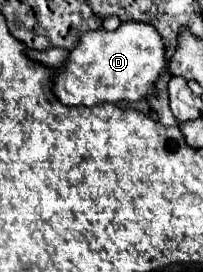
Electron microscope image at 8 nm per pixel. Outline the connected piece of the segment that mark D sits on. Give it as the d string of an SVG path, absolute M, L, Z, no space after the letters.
M122 22L114 32L106 30L94 30L84 32L78 40L78 44L70 50L70 56L62 68L58 68L52 76L52 92L64 106L94 106L102 102L118 104L118 102L138 102L146 98L162 74L162 70L168 68L168 62L164 58L166 50L164 44L150 24L138 24L138 22Z

